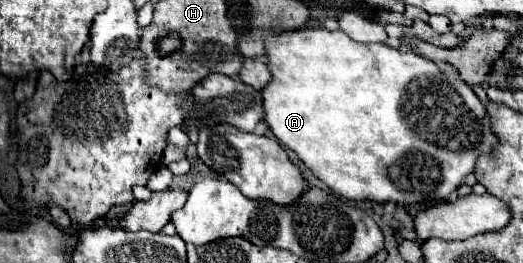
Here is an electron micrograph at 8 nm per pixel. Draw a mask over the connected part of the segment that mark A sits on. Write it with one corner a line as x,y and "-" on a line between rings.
323,27
315,29
299,29
299,31
283,31
279,35
269,35
267,41
267,65
271,69
271,83
263,89
265,101
265,121
271,133
281,141
281,145
295,151
295,155
303,161
303,165
319,177
329,189
337,195
355,199
355,201
377,201
387,203
393,201
397,205
433,205
449,199
449,193
457,191
463,185
463,179
469,173
475,173
475,161
483,153
493,153
497,147
497,137
491,129
491,117
479,97
473,93
469,85
465,85
455,73
443,73
433,61
423,59
421,55
409,49
393,49
385,43
357,43
347,37
343,31
325,31

